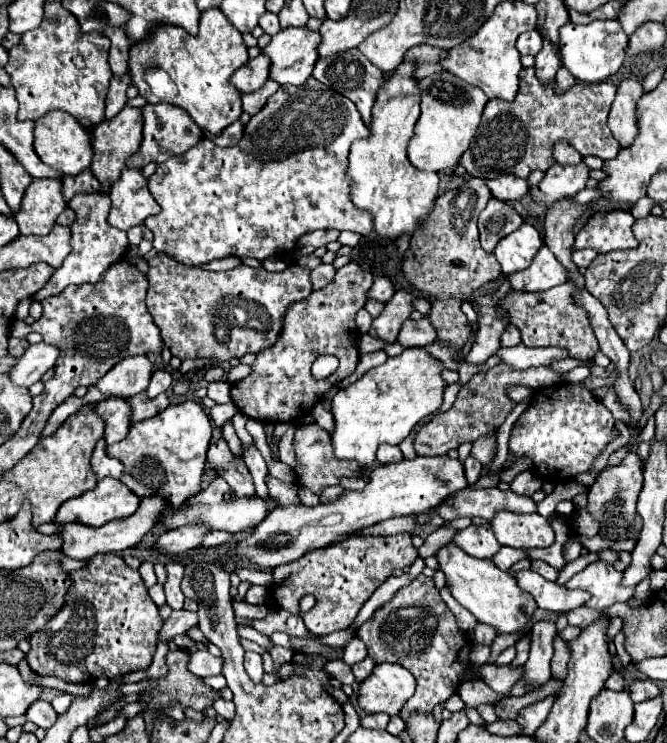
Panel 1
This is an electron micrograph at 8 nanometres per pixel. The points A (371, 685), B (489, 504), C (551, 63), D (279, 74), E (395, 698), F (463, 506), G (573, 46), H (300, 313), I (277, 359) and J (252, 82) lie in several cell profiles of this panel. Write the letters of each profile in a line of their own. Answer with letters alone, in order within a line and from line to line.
A E
B F
C
D
G
H I
J

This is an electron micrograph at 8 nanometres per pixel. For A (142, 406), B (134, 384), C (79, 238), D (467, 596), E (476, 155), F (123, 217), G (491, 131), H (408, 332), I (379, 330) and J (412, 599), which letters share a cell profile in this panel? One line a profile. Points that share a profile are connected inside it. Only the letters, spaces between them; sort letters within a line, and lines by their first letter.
A
B
C
D
E G
F
H
I
J

